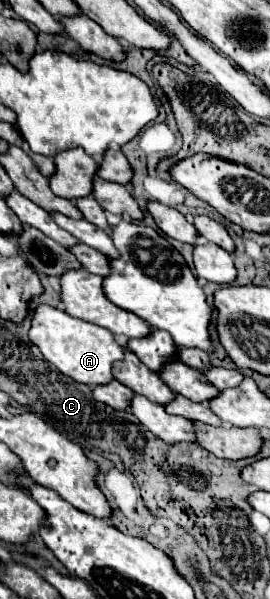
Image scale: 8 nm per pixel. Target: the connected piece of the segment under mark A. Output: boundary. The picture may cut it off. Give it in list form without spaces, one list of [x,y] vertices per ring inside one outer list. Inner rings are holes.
[[[41,304],[35,310],[35,316],[31,322],[33,322],[29,330],[31,342],[39,346],[45,360],[51,362],[61,374],[87,386],[103,386],[113,380],[111,364],[117,360],[123,360],[123,354],[125,354],[125,348],[115,340],[115,334],[111,334],[101,326],[87,324],[85,320],[77,320],[67,312],[57,310],[53,306],[45,306],[45,304]]]

